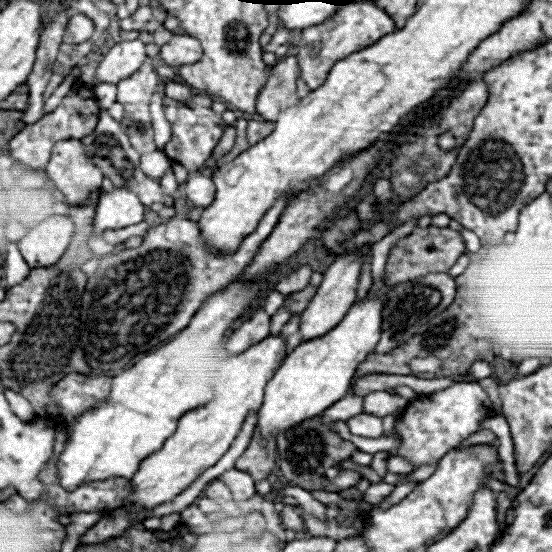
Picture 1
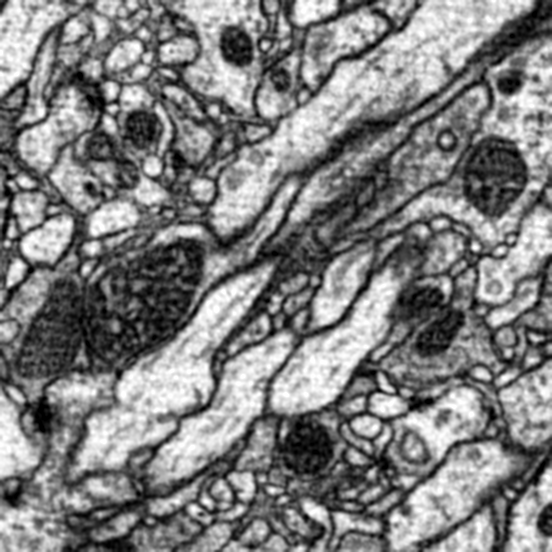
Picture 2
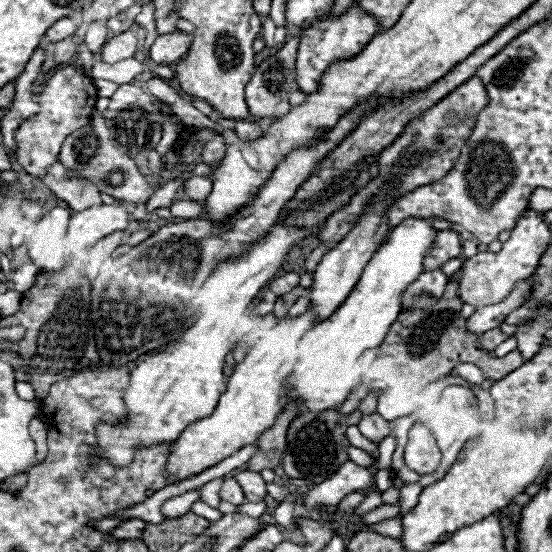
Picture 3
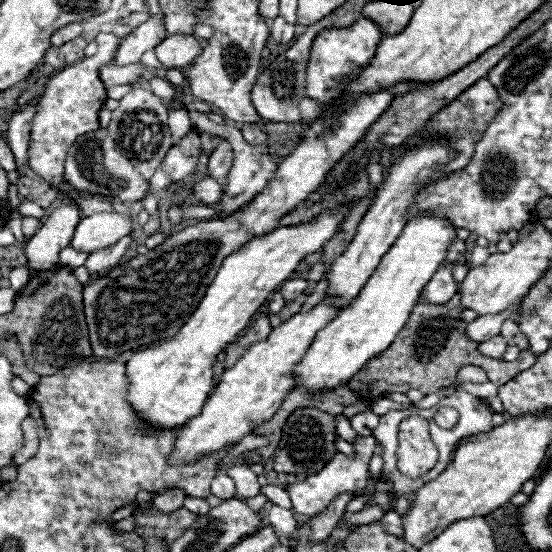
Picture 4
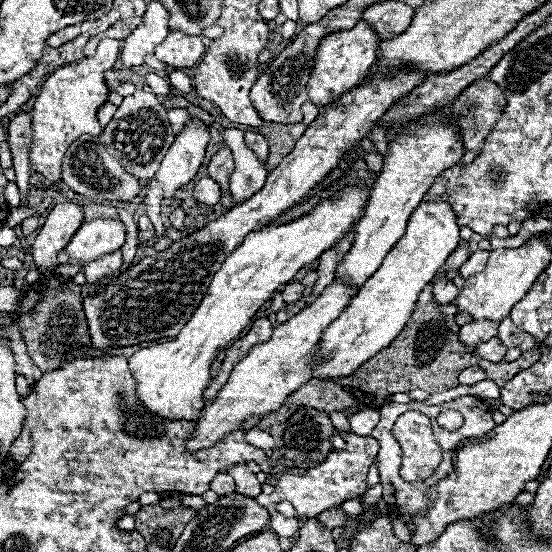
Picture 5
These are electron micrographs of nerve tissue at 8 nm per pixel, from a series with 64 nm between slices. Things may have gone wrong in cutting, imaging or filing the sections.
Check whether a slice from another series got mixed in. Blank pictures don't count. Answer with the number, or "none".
none

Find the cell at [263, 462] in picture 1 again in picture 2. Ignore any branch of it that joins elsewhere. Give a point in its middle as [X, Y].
[259, 455]

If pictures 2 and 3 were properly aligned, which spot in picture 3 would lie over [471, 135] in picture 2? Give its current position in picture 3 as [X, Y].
[463, 132]

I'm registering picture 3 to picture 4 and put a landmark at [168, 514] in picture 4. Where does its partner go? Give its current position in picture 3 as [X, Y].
[176, 517]

